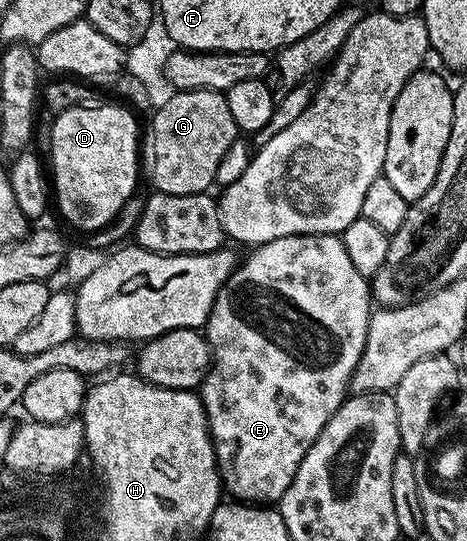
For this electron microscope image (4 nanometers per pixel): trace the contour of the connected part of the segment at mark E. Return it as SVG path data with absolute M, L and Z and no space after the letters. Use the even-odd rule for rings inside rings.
M306 233L273 239L264 245L254 246L247 258L240 260L226 283L221 287L217 299L211 308L211 314L205 326L205 336L211 345L211 370L201 386L201 396L207 426L211 432L211 442L215 448L215 458L219 464L219 480L222 488L232 493L239 503L277 503L285 495L289 483L293 483L293 475L297 475L297 467L301 467L301 459L305 459L305 451L313 447L317 435L333 419L335 412L343 406L349 396L351 376L357 367L357 359L361 359L361 351L365 351L369 319L373 312L373 298L368 278L353 267L342 236L334 233Z

